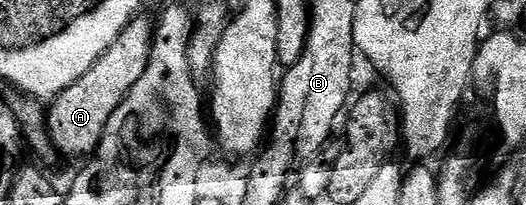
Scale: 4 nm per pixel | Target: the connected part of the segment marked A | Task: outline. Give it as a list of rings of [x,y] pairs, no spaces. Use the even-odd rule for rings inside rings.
[[[141,18],[132,19],[88,73],[52,100],[53,108],[50,106],[47,111],[47,135],[63,154],[92,156],[107,129],[107,121],[111,121],[127,93],[135,89],[135,81],[143,77],[153,52],[155,27]]]

